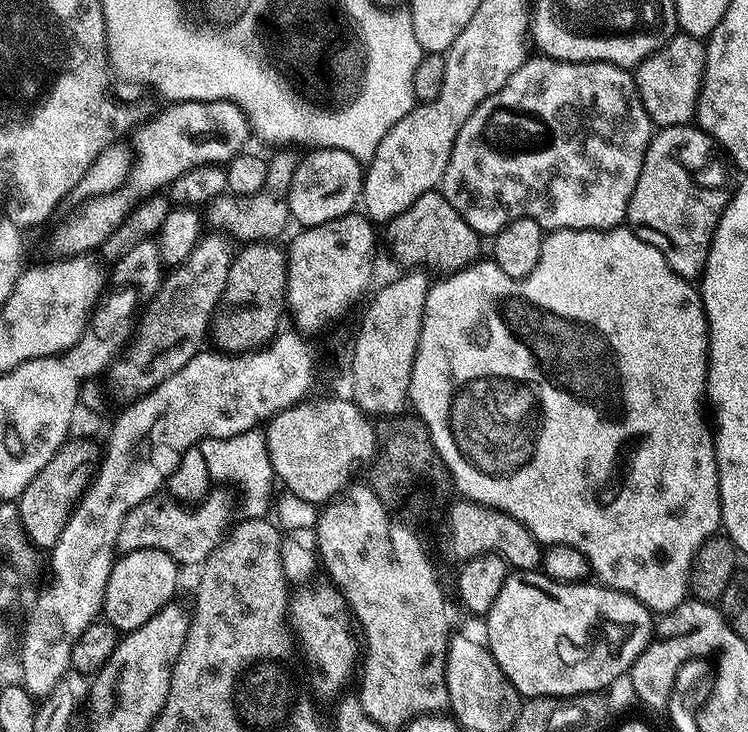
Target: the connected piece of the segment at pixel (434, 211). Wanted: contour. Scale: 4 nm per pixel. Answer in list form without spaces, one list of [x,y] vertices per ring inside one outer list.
[[[433,190],[422,194],[422,198],[418,198],[418,202],[414,202],[406,210],[402,210],[402,214],[395,216],[389,224],[386,225],[388,232],[388,244],[392,247],[392,252],[400,260],[405,260],[408,266],[428,266],[430,264],[434,268],[445,268],[445,273],[451,274],[459,272],[461,268],[466,268],[470,264],[477,263],[478,257],[481,255],[480,243],[482,237],[479,232],[475,232],[469,224],[462,218],[462,214],[458,214],[458,210],[454,210],[454,206],[450,206],[450,202],[439,190]]]

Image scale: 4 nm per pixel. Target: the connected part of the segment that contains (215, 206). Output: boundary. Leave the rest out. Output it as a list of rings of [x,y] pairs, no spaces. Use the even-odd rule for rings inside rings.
[[[284,146],[270,156],[268,160],[268,187],[262,189],[253,196],[234,196],[223,194],[211,201],[210,209],[206,212],[206,220],[213,224],[213,229],[221,230],[231,237],[241,236],[241,241],[255,242],[257,240],[271,241],[280,238],[287,230],[292,220],[292,211],[288,208],[286,193],[290,190],[290,182],[294,182],[294,172],[300,166],[301,157],[296,156],[297,149],[292,146]]]

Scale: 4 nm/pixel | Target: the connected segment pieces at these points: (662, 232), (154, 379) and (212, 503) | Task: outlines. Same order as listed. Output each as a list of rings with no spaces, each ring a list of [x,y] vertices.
[[[691,123],[661,128],[648,144],[646,158],[642,162],[642,174],[638,174],[638,186],[634,186],[634,194],[630,194],[626,224],[635,236],[642,238],[642,242],[650,242],[650,246],[654,246],[654,250],[666,258],[670,270],[674,270],[674,274],[683,280],[695,281],[704,274],[712,235],[730,199],[729,189],[724,189],[728,168],[729,161],[716,141]]]
[[[212,234],[216,236],[201,235],[190,258],[186,258],[182,263],[175,265],[165,275],[164,281],[160,283],[159,290],[155,296],[151,297],[148,313],[143,313],[142,321],[138,326],[138,333],[132,338],[128,347],[123,353],[112,362],[110,375],[116,379],[116,384],[124,392],[129,392],[129,397],[135,398],[143,393],[149,392],[152,388],[157,388],[170,374],[178,374],[190,358],[194,358],[205,347],[204,339],[209,339],[210,329],[214,324],[214,317],[221,307],[224,291],[230,278],[230,266],[234,255],[233,241],[224,234]]]
[[[213,487],[203,500],[191,506],[168,494],[157,494],[138,502],[138,506],[134,506],[134,510],[130,510],[130,514],[126,514],[124,519],[119,551],[126,553],[134,550],[162,550],[170,554],[177,565],[203,565],[204,559],[224,541],[237,519],[238,500],[228,492],[231,491],[227,487]]]

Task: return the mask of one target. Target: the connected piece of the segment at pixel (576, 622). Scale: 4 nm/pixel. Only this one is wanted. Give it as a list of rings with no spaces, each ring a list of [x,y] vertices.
[[[513,571],[506,578],[494,606],[486,613],[486,646],[502,666],[502,674],[520,691],[521,697],[582,696],[586,692],[607,690],[614,678],[625,675],[648,647],[654,636],[654,616],[647,606],[630,594],[605,588],[599,582],[560,584],[543,571]]]

